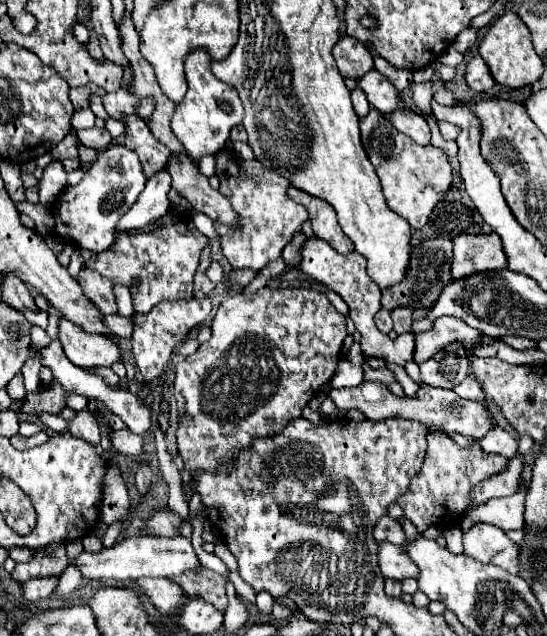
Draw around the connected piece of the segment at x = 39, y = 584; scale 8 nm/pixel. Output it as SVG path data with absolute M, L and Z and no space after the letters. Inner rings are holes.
M50 577L50 579L30 579L26 583L22 583L24 589L24 599L36 603L42 597L50 597L50 593L54 591L54 587L58 585L60 577Z

